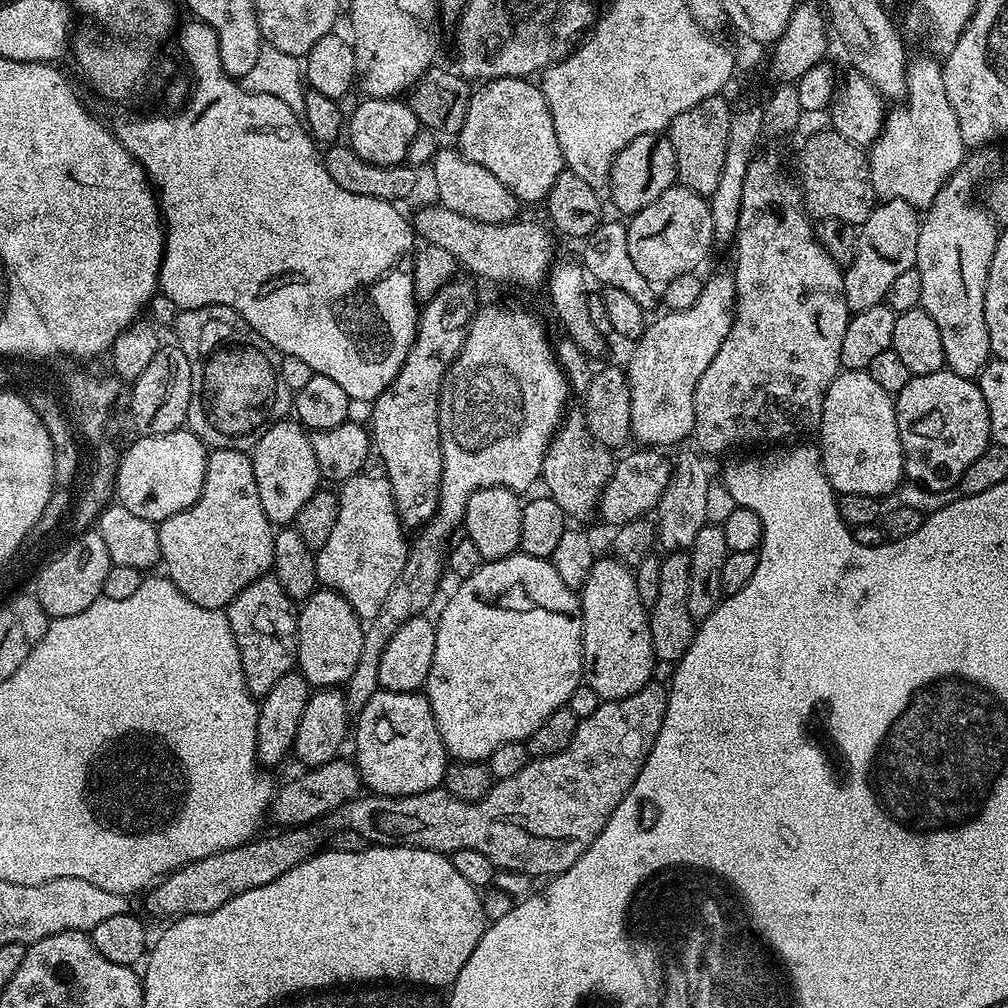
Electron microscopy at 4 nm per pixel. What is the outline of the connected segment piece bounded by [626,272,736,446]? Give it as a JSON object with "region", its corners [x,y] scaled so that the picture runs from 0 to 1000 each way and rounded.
{"region":[[[714,270],[697,279],[697,286],[688,304],[683,308],[672,310],[660,309],[651,318],[644,320],[634,337],[630,338],[627,354],[621,360],[623,382],[627,398],[625,399],[625,419],[627,433],[635,436],[639,442],[659,442],[655,440],[671,440],[688,432],[690,427],[688,415],[688,387],[692,383],[692,375],[696,375],[700,363],[708,359],[708,351],[712,351],[712,343],[724,331],[724,323],[730,304],[730,279],[725,273]]]}

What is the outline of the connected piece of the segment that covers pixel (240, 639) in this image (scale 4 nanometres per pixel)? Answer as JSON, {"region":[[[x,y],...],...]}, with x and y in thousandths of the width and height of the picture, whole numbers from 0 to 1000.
{"region":[[[263,569],[252,577],[248,577],[248,581],[240,585],[240,589],[233,591],[224,606],[228,625],[232,629],[232,637],[236,641],[244,681],[249,685],[251,691],[261,692],[272,682],[272,677],[276,677],[276,673],[280,673],[285,667],[294,663],[295,600],[284,589],[284,585],[280,585],[280,577],[276,577],[273,570]]]}

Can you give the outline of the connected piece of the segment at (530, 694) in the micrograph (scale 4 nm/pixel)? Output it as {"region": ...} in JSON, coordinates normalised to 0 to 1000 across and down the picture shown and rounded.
{"region":[[[511,547],[507,552],[497,556],[486,556],[477,559],[470,569],[459,572],[456,579],[448,587],[448,592],[440,599],[440,604],[437,607],[437,615],[432,616],[433,640],[431,641],[431,657],[427,661],[425,678],[423,680],[423,689],[427,700],[431,704],[431,716],[435,720],[435,728],[438,728],[440,743],[444,746],[448,754],[475,754],[483,755],[494,740],[502,740],[502,736],[520,736],[525,730],[550,708],[550,704],[563,699],[565,688],[577,678],[579,669],[579,618],[575,608],[575,593],[572,584],[562,581],[558,577],[558,572],[554,565],[550,565],[547,555],[539,556],[523,552],[521,548]]]}

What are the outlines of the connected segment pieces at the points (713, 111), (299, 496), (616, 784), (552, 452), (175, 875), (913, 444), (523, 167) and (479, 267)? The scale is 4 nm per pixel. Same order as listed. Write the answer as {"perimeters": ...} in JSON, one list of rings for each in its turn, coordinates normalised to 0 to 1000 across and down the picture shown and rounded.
{"perimeters":[[[[717,94],[700,97],[692,105],[673,113],[673,117],[669,117],[669,121],[661,129],[662,137],[669,145],[672,180],[699,196],[708,192],[708,188],[716,177],[716,161],[720,161],[728,107],[718,98]]],[[[283,415],[268,423],[268,427],[256,435],[256,438],[248,445],[248,451],[252,478],[256,478],[256,494],[260,498],[260,506],[264,506],[264,514],[272,522],[289,521],[296,506],[308,498],[319,480],[307,430],[297,417]]],[[[645,677],[637,681],[637,685],[616,694],[598,695],[589,708],[572,717],[569,732],[565,732],[565,740],[562,740],[562,744],[549,750],[525,753],[524,759],[514,764],[510,772],[491,775],[477,794],[455,794],[441,786],[439,781],[406,790],[361,788],[321,811],[320,820],[325,820],[329,827],[353,825],[358,834],[369,839],[382,837],[388,841],[418,841],[441,847],[474,843],[474,847],[482,847],[482,851],[486,851],[493,863],[517,865],[529,871],[553,869],[569,859],[589,831],[597,827],[597,819],[601,819],[613,796],[621,792],[625,780],[629,780],[653,732],[653,724],[657,724],[662,695],[662,682],[655,677]]],[[[575,407],[564,408],[542,446],[538,480],[544,483],[541,484],[543,491],[554,498],[554,502],[558,502],[561,513],[583,512],[586,508],[588,511],[595,498],[595,487],[599,485],[601,478],[605,478],[608,463],[608,445],[588,435],[580,410]]],[[[313,815],[305,819],[290,819],[278,823],[275,829],[264,829],[260,833],[252,831],[235,841],[226,841],[223,845],[213,845],[188,855],[183,861],[166,866],[158,876],[148,880],[142,890],[143,901],[151,909],[166,911],[191,909],[221,901],[228,891],[244,887],[244,883],[264,879],[264,875],[272,875],[272,871],[280,871],[284,863],[292,863],[292,859],[318,844],[321,825],[317,820]]],[[[939,367],[915,371],[905,374],[893,389],[888,390],[887,400],[898,473],[923,486],[948,484],[954,470],[958,470],[958,462],[962,462],[984,437],[982,411],[971,380]]],[[[496,75],[492,79],[481,79],[469,90],[466,105],[462,109],[462,121],[458,121],[454,132],[454,150],[460,158],[474,161],[474,165],[482,165],[486,173],[498,181],[513,198],[539,199],[543,195],[546,185],[550,185],[550,177],[561,170],[558,157],[558,145],[554,145],[554,133],[550,133],[550,117],[546,117],[546,105],[542,105],[542,97],[538,93],[535,82],[515,75]]],[[[436,200],[428,201],[415,207],[413,214],[408,215],[414,235],[420,241],[446,248],[453,263],[460,265],[461,262],[469,270],[469,275],[481,274],[492,282],[517,282],[520,286],[526,285],[527,282],[539,283],[543,279],[550,262],[549,231],[543,225],[540,227],[538,223],[519,216],[507,218],[504,222],[479,222],[441,206]]]]}

